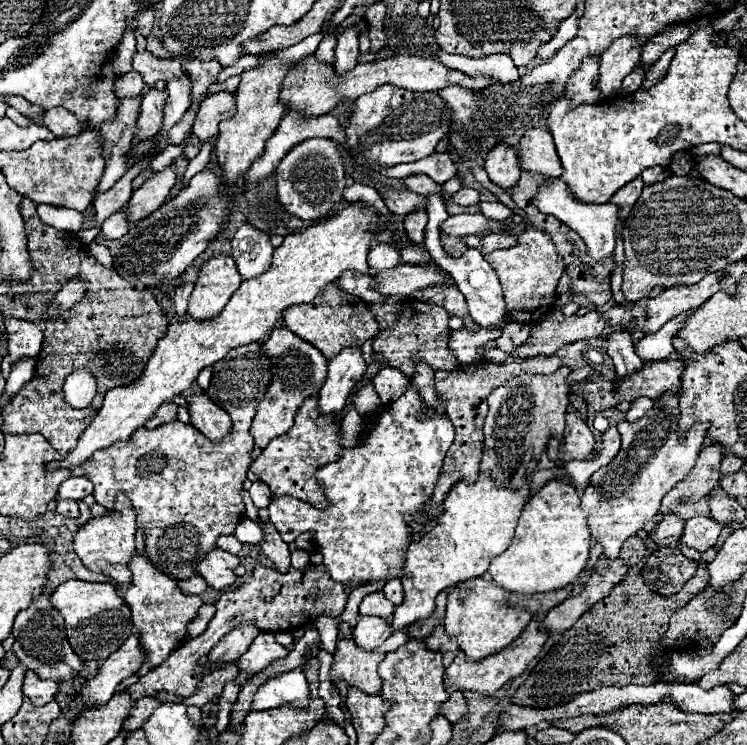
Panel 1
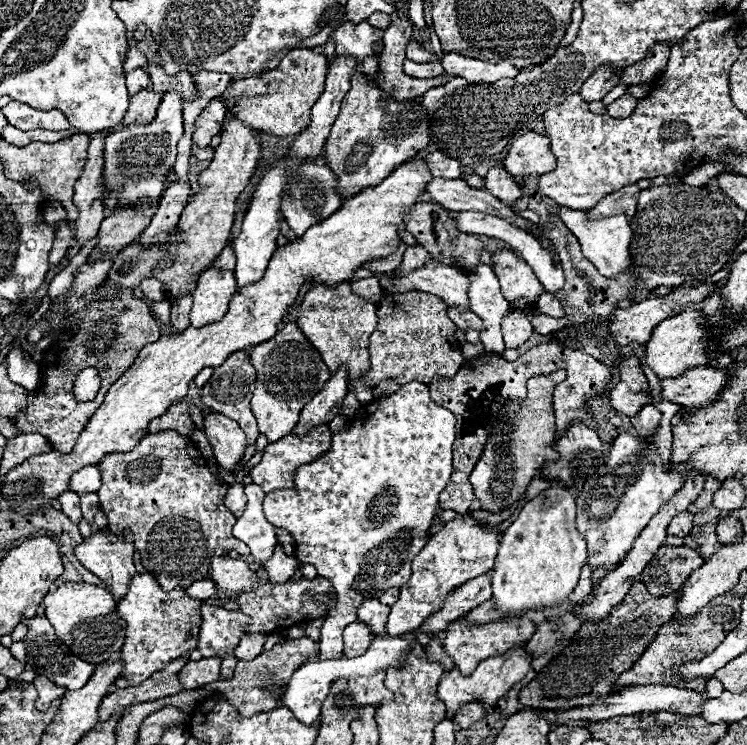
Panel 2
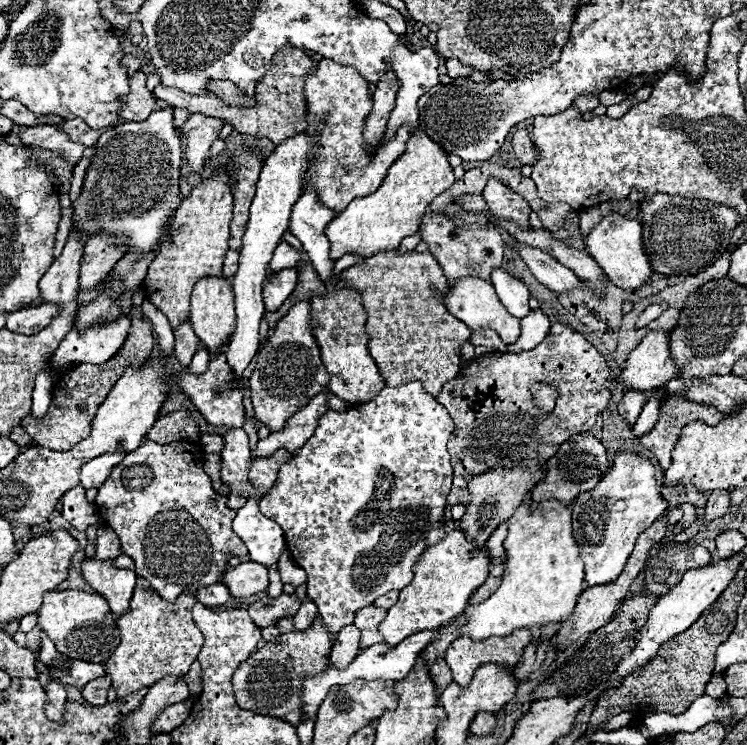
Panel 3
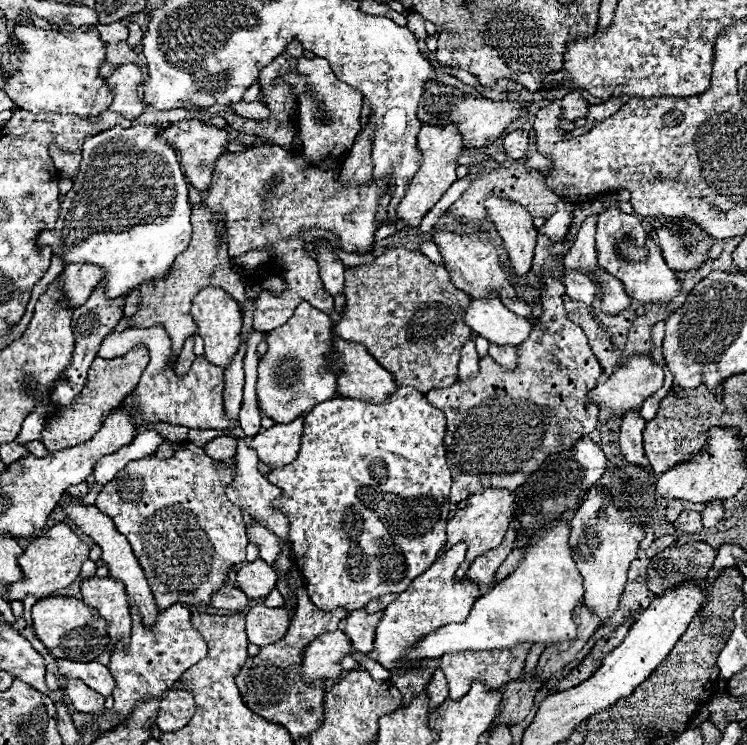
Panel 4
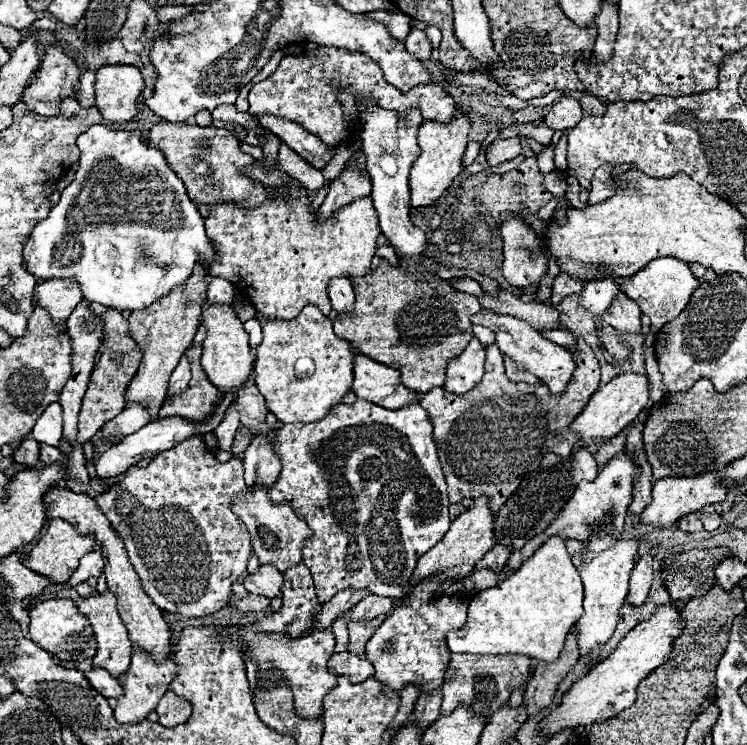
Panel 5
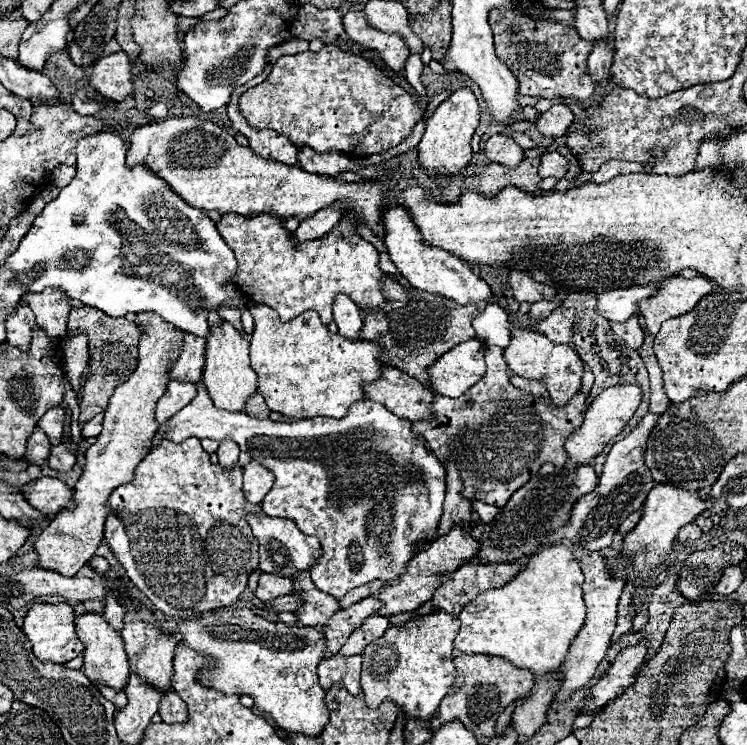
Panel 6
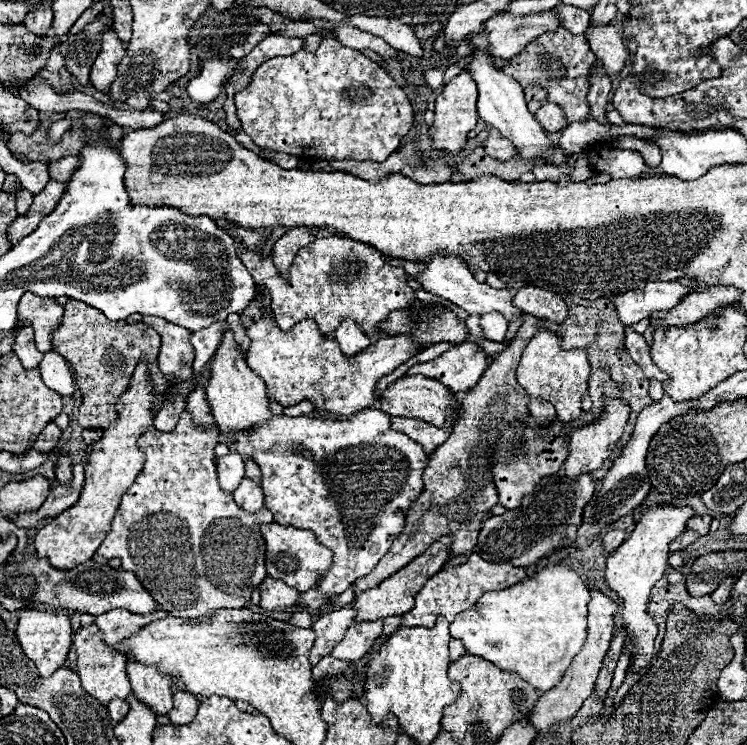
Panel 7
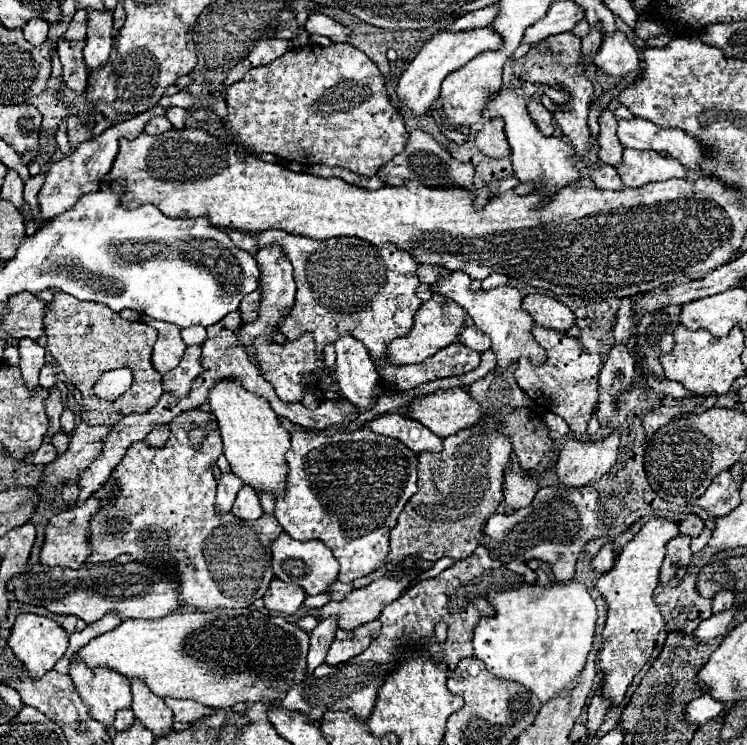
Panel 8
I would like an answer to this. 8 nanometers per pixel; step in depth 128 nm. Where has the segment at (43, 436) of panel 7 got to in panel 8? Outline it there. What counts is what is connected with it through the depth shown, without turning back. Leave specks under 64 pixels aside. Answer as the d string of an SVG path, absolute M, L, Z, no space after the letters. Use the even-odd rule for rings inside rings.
M48 388L48 398L46 398L46 414L50 418L50 428L46 434L46 442L52 440L52 436L60 430L60 414L62 414L62 394L56 388Z

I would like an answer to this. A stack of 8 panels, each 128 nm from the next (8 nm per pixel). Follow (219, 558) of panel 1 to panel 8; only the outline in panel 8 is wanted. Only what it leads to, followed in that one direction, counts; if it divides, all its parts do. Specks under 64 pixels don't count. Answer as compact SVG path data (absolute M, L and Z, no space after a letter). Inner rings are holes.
M272 580L268 592L264 594L264 608L282 614L294 614L306 600L306 592L296 584L286 584L282 580Z

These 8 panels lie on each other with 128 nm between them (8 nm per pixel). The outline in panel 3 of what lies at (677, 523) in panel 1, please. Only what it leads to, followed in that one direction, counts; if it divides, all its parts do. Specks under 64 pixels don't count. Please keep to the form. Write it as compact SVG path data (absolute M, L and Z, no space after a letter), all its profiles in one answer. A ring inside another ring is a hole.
M682 504L680 510L684 512L684 518L674 526L674 534L680 534L684 528L690 528L696 522L696 508L692 504Z

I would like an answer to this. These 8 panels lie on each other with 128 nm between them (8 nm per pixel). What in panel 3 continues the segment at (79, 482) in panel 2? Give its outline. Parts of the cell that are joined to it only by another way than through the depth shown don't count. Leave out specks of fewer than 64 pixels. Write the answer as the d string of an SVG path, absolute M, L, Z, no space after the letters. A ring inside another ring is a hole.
M112 452L112 454L104 454L104 456L90 460L80 470L80 484L86 490L100 488L100 484L104 484L104 480L108 480L112 468L116 464L120 464L120 460L124 460L124 456L126 456L126 452Z

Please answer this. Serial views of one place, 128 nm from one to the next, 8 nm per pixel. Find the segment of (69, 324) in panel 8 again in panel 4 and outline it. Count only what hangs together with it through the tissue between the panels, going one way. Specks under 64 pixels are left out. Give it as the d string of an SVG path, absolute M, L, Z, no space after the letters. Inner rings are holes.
M136 346L128 354L118 356L114 360L96 358L88 370L88 382L86 382L84 390L74 398L74 402L70 406L56 408L56 412L46 422L46 426L42 430L44 446L50 452L56 452L56 450L72 448L76 444L84 444L84 440L90 440L100 430L100 424L104 422L104 418L108 414L112 414L112 410L116 410L126 400L126 396L136 388L140 374L148 366L148 360L150 360L150 356L144 346Z

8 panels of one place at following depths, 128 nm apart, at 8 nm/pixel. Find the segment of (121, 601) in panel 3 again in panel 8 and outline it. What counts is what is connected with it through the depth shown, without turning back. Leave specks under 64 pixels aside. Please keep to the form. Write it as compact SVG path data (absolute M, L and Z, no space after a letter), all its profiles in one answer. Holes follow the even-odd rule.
M72 662L70 676L92 720L104 726L112 726L116 712L130 708L132 704L130 682L118 672L112 672L108 668L90 670L80 662Z

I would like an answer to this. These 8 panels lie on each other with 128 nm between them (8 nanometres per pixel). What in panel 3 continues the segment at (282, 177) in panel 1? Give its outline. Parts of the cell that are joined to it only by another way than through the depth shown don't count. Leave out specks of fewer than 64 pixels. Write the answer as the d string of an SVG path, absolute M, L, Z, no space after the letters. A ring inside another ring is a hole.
M306 190L298 198L290 218L290 232L302 242L312 266L324 282L336 276L332 272L334 260L330 258L330 242L324 234L332 218L334 212L330 212L324 204L318 204L314 190Z

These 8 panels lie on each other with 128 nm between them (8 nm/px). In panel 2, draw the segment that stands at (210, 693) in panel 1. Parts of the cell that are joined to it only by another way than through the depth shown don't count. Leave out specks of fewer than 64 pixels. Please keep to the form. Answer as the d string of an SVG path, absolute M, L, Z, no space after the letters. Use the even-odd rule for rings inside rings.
M253 633L244 637L236 649L234 655L237 660L250 661L263 652L263 644L268 638L264 633Z

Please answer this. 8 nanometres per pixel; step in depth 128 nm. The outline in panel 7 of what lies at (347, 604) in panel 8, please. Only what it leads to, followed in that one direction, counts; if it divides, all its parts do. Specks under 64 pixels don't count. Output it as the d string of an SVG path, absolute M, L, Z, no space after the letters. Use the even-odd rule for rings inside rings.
M444 536L438 542L434 542L428 550L424 550L420 556L416 556L410 564L406 564L396 574L392 574L388 580L382 580L376 588L364 590L352 604L348 604L348 608L356 608L354 622L360 622L360 620L384 620L388 616L398 616L402 612L408 612L412 608L412 604L414 604L416 592L420 592L420 588L424 586L428 576L434 576L436 572L440 572L444 562L450 558L448 548L450 548L450 538Z

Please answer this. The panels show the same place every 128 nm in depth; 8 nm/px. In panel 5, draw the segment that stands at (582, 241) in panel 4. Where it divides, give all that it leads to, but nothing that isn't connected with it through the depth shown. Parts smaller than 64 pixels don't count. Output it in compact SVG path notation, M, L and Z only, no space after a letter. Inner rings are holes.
M560 274L552 284L552 296L550 296L548 304L556 306L562 298L566 298L570 294L576 294L580 290L582 290L582 280L574 280L568 274Z

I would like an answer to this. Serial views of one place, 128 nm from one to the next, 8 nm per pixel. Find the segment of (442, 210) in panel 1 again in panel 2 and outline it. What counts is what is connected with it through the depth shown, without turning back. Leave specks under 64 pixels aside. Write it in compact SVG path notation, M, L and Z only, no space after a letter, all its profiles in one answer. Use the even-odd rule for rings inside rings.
M486 264L476 266L468 274L468 278L470 278L470 290L472 292L478 290L478 294L470 294L470 310L486 322L486 330L480 332L482 344L486 352L500 354L504 352L500 322L510 312L510 304L502 296L498 278L490 266Z

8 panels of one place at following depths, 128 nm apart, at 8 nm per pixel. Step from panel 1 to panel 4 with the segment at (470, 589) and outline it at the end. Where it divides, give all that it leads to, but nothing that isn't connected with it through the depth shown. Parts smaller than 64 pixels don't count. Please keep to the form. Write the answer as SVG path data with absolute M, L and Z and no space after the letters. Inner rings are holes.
M518 644L512 650L492 650L492 652L458 652L458 654L446 654L442 656L440 668L448 678L448 698L460 700L472 686L472 682L484 682L490 690L502 690L508 682L518 680L524 670L524 660L528 656L530 644Z

